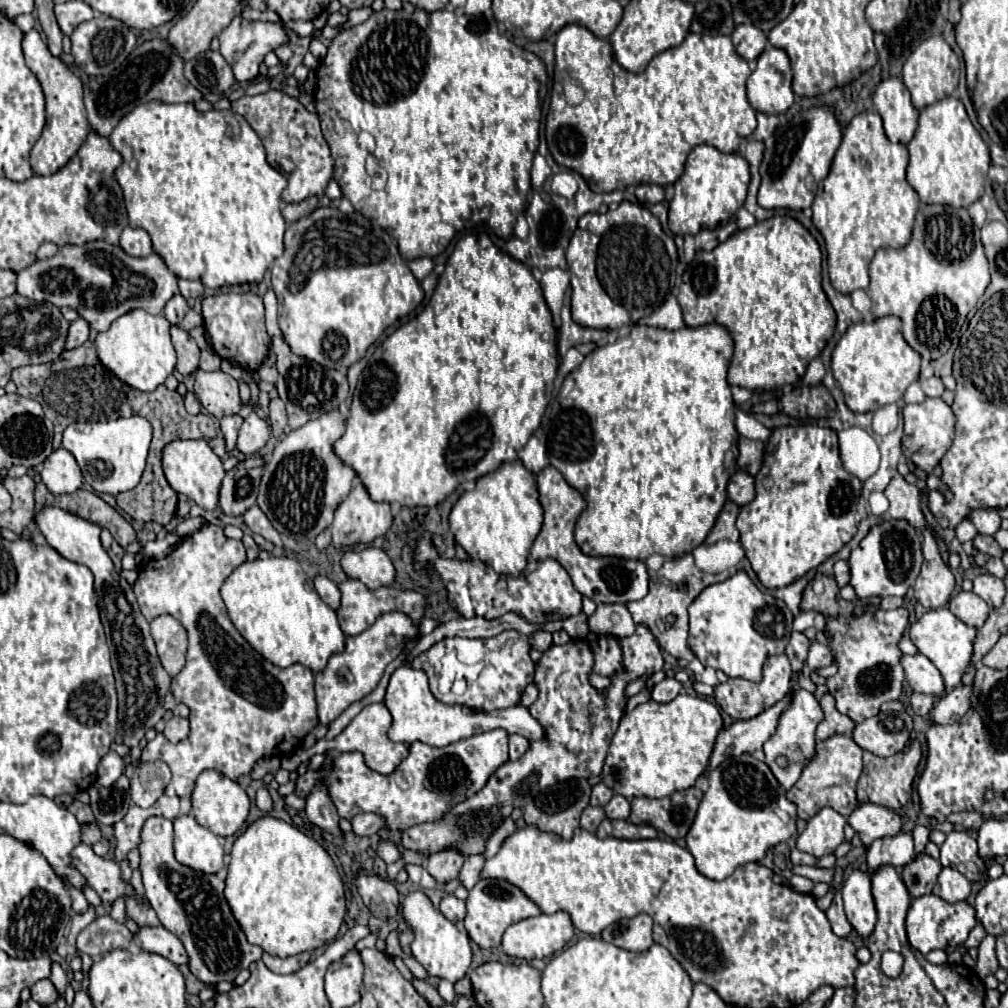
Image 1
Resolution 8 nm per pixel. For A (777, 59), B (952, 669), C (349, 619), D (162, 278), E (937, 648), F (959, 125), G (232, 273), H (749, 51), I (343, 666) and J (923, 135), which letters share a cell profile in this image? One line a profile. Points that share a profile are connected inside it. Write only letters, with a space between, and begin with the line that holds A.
A
B E
C
D
F J
G
H
I

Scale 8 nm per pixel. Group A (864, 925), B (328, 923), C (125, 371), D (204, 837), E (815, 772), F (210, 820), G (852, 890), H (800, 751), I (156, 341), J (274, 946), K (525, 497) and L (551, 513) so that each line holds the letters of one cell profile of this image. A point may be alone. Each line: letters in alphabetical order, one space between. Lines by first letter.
A G
B J
C I
D
E
F
H
K
L

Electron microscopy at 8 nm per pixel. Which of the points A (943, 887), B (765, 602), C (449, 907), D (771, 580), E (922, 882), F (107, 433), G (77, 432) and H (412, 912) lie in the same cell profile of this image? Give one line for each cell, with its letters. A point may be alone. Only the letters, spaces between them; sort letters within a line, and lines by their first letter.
A
B
C
D
E
F G
H

